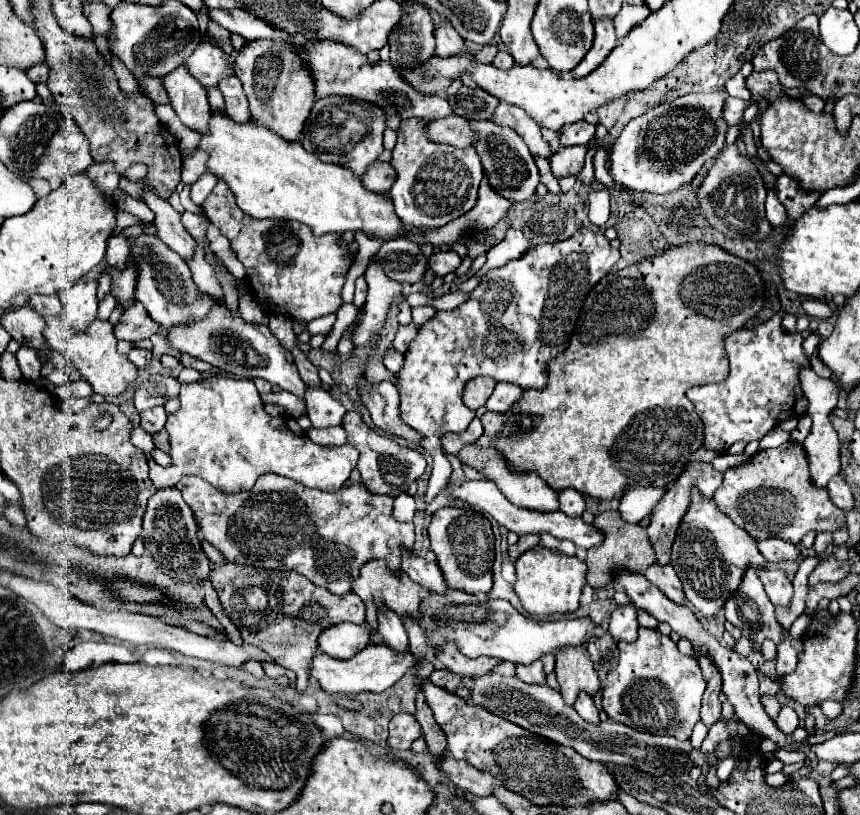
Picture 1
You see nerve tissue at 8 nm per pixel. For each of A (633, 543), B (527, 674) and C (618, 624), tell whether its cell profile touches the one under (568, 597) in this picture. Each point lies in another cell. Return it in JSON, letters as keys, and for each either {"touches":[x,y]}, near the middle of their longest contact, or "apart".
{"A":{"touches":[587,570]},"B":"apart","C":"apart"}

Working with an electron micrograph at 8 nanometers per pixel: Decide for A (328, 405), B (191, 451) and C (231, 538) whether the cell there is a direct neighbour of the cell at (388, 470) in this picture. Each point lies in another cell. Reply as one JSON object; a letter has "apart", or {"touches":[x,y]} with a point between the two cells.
{"A":{"touches":[343,417]},"B":{"touches":[356,451]},"C":{"touches":[366,486]}}

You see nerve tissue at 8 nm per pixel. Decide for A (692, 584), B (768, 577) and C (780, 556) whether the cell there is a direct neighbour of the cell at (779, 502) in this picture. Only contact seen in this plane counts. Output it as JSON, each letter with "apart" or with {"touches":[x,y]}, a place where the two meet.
{"A":{"touches":[732,520]},"B":"apart","C":{"touches":[779,538]}}

